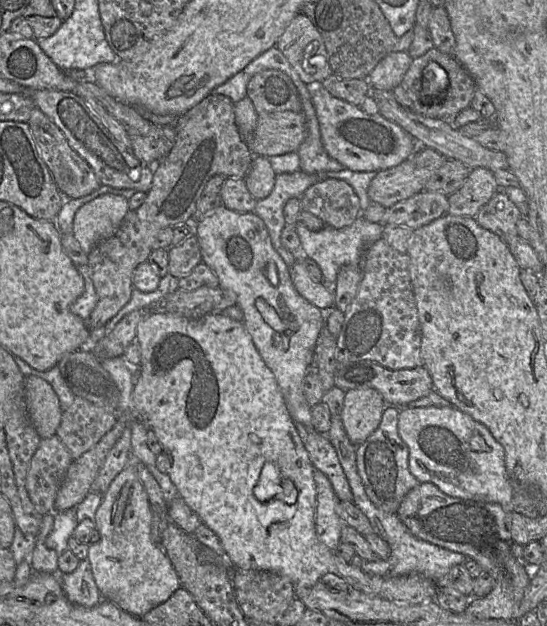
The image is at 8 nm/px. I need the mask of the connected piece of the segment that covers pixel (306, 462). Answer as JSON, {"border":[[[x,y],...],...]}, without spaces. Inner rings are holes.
{"border":[[[156,309],[139,322],[136,341],[141,350],[141,362],[127,410],[120,413],[119,403],[114,427],[94,447],[73,460],[57,493],[55,512],[76,507],[86,498],[124,429],[136,420],[144,420],[168,456],[168,475],[179,496],[219,537],[231,566],[275,572],[288,577],[294,585],[304,587],[312,587],[325,574],[333,573],[350,588],[369,596],[412,605],[435,600],[438,590],[432,580],[416,573],[397,577],[369,575],[336,556],[318,539],[314,466],[288,413],[274,374],[262,360],[243,322],[221,312],[189,319]],[[266,462],[271,462],[282,478],[294,483],[298,491],[295,503],[287,504],[279,499],[260,502],[255,498],[253,490]]]}

